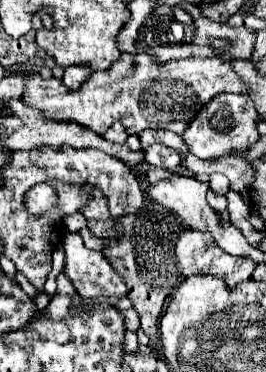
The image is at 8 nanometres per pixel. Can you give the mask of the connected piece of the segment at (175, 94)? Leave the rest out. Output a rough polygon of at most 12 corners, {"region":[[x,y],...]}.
{"region":[[123,53],[75,91],[29,75],[29,107],[99,135],[181,135],[219,93],[243,93],[223,57],[159,65]]}

